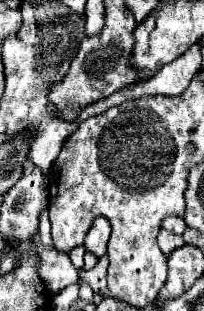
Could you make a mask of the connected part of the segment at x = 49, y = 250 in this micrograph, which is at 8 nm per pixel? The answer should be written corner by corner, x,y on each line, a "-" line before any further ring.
37,247
37,253
43,253
37,265
37,273
45,287
51,293
59,293
71,283
79,283
79,271
71,265
67,253
57,251
55,247

